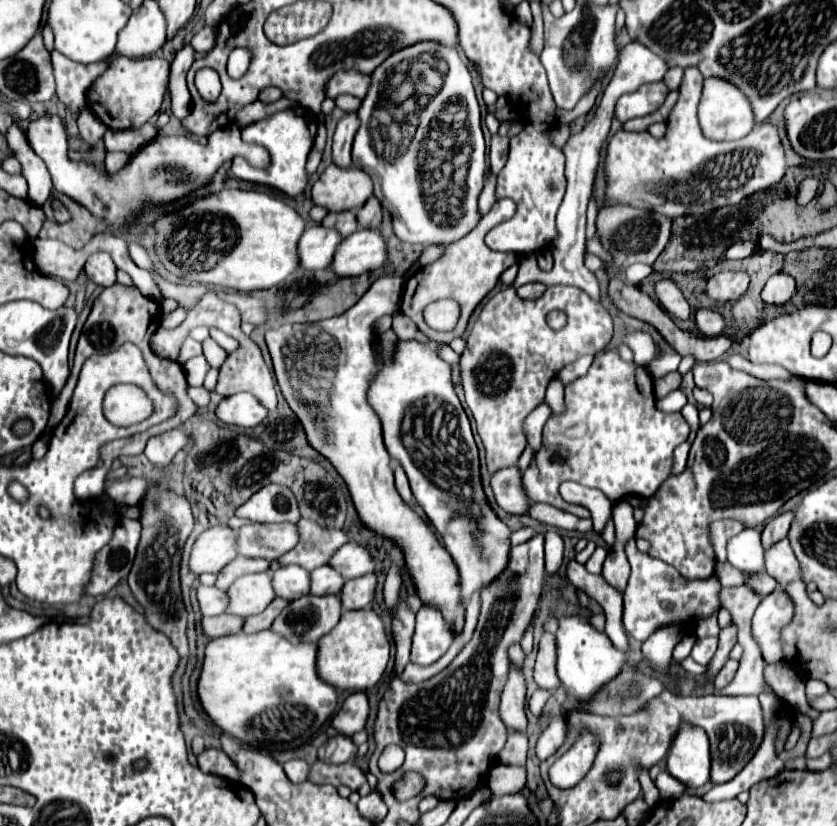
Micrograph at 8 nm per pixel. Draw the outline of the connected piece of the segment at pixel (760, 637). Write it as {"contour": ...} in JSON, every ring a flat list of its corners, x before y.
{"contour":[[781,588,765,596,759,608,755,610,755,616,751,620,751,634,755,642,759,642,763,660,767,664,781,662,779,632,783,624,789,624,791,616,793,616,793,602]]}

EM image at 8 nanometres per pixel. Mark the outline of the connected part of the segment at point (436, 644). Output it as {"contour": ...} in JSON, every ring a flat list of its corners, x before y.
{"contour":[[421,606,417,612,417,626,413,634,411,662,429,666,437,662,453,642,453,630,443,614,431,606]]}

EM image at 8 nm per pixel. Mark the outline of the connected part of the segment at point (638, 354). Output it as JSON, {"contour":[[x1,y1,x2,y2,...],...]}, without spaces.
{"contour":[[639,330,639,332,629,332,629,334,625,334,625,336,621,338,621,342,633,350,637,364,647,366,647,364,653,360,655,344,653,344,653,338,651,338,647,332,643,332,643,330]]}

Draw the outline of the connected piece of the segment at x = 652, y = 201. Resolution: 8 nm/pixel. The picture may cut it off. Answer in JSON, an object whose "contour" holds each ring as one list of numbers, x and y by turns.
{"contour":[[691,66,685,70,685,78,681,82,681,96,669,114,667,122,667,134,665,138,657,140,649,132,627,132,621,130,609,140,609,150,607,150,607,162,605,162,605,172,607,172,607,198,617,200,619,204,629,204,629,206,643,206,657,210,659,214,677,218,683,214,703,214,705,210,715,210,727,204,737,204,741,198,747,198,749,194,755,194,757,190,769,188,773,182,779,182,783,174,787,172,787,160,785,160,785,148,779,138,779,128,771,122,761,122,757,124,745,138,737,142,717,142,709,140,703,136,699,128,699,118,697,118,697,106,703,94,703,74]]}

